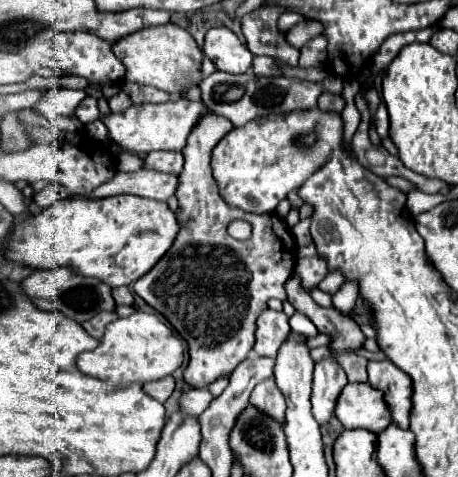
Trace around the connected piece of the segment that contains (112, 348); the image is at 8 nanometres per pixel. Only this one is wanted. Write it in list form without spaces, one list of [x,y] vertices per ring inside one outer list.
[[[135,311],[131,317],[109,323],[99,345],[93,351],[85,351],[77,357],[77,369],[89,377],[111,381],[115,385],[149,383],[163,379],[181,367],[183,353],[183,341],[169,325],[165,325],[157,315]]]

